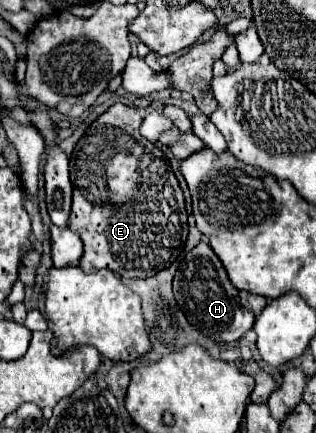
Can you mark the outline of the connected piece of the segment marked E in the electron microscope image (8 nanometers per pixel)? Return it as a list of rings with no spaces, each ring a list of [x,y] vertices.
[[[123,103],[111,105],[103,115],[99,115],[85,135],[77,141],[71,153],[71,183],[73,183],[73,209],[69,217],[69,227],[81,237],[85,249],[81,257],[81,269],[85,273],[95,273],[99,269],[111,269],[121,277],[143,279],[151,277],[159,269],[165,269],[173,261],[169,257],[179,257],[189,235],[187,211],[183,191],[171,165],[161,147],[147,141],[141,133],[143,113],[127,107]]]

